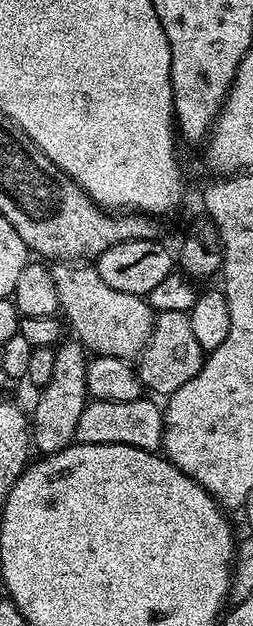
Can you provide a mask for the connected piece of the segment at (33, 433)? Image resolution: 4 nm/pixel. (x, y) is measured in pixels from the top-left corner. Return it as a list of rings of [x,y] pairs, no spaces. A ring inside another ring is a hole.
[[[75,337],[60,342],[54,348],[53,375],[46,387],[38,392],[39,400],[35,403],[35,412],[29,415],[29,434],[34,450],[39,450],[40,456],[52,455],[75,442],[77,421],[87,407],[87,364],[89,352]]]

